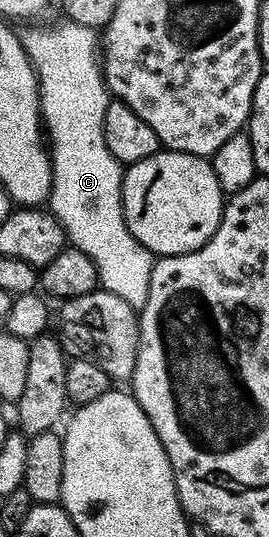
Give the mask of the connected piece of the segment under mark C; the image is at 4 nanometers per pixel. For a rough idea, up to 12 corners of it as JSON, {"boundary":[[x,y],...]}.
{"boundary":[[94,29],[20,33],[53,166],[47,208],[108,291],[144,302],[155,257],[121,205]]}

